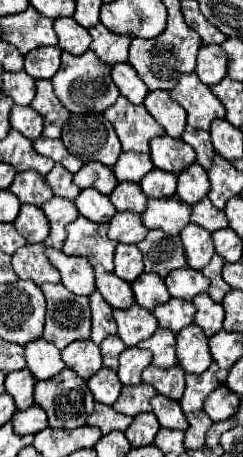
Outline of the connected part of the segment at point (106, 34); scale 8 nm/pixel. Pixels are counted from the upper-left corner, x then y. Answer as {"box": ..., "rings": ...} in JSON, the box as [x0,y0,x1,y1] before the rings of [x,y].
{"box":[88,22,130,64],"rings":[[[98,22],[94,28],[88,30],[92,36],[90,50],[98,54],[98,58],[106,64],[118,64],[118,62],[128,62],[128,46],[130,46],[130,36],[120,36],[110,32],[102,22]]]}

